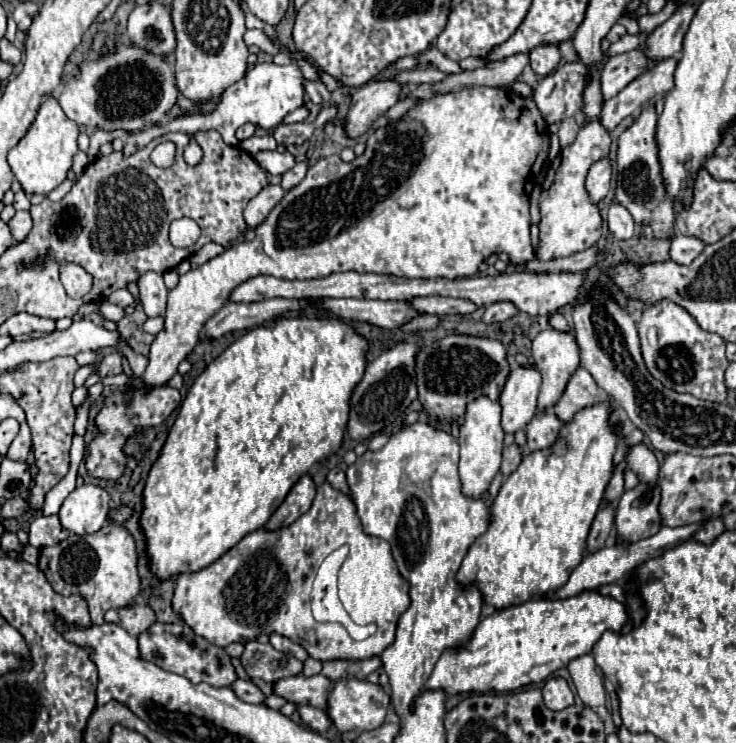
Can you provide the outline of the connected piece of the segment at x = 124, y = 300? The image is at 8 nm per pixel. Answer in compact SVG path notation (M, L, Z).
M116 290L116 292L112 292L106 300L114 302L114 304L118 304L118 306L122 306L122 308L126 308L126 306L136 308L136 306L138 306L138 302L134 300L134 296L132 296L128 290Z

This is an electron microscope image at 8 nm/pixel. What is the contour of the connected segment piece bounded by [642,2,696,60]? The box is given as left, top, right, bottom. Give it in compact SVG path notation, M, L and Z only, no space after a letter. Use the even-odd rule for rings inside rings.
M692 2L678 6L678 10L672 14L672 18L666 20L664 24L660 24L650 34L650 38L642 44L642 50L648 56L654 56L656 60L678 54L682 48L682 38L688 30L688 24L690 24L694 12L696 12L696 4L692 4Z

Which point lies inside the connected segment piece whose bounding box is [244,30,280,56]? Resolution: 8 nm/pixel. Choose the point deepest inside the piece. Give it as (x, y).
(256, 37)

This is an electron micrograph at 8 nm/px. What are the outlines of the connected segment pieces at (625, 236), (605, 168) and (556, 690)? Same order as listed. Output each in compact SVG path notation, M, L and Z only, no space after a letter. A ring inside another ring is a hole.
M616 200L608 208L608 228L610 228L610 234L618 240L630 240L636 230L634 218L630 216L630 212Z
M608 158L596 162L590 172L588 172L588 178L586 178L586 192L590 196L590 200L594 204L598 204L606 194L608 194L608 188L610 188L610 162Z
M550 678L544 688L544 704L550 710L564 710L574 704L574 694L564 678Z

